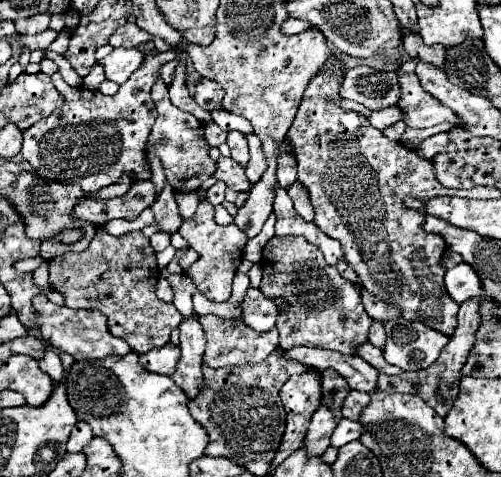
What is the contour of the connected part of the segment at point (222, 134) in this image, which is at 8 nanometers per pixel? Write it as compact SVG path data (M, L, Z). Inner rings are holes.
M209 122L205 126L205 138L209 146L221 146L227 140L227 130L221 130L215 122Z

